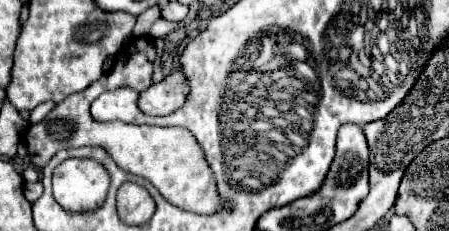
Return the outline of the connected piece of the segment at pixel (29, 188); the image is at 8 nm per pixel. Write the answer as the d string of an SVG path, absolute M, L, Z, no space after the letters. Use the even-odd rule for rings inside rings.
M41 182L26 183L24 188L24 196L33 204L36 200L41 197L43 193L43 186Z

